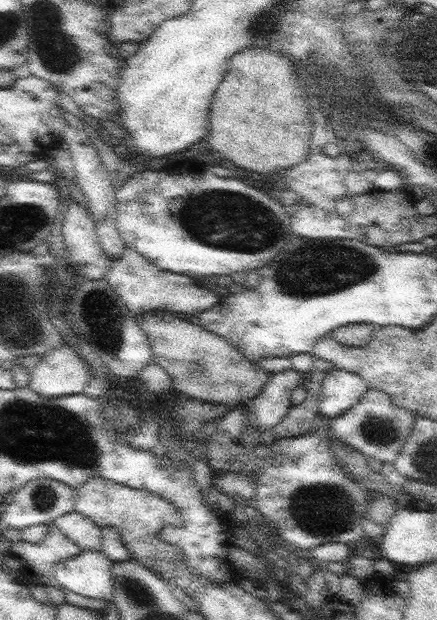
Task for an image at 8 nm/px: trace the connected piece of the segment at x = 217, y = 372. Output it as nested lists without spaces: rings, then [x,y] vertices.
[[[150,311],[136,315],[138,325],[148,337],[152,347],[152,361],[158,363],[170,377],[176,393],[186,395],[188,399],[206,401],[214,405],[224,405],[234,409],[236,405],[250,407],[250,401],[260,395],[262,387],[272,373],[264,371],[260,363],[252,363],[230,345],[224,337],[206,331],[202,325],[192,325],[168,311]]]

